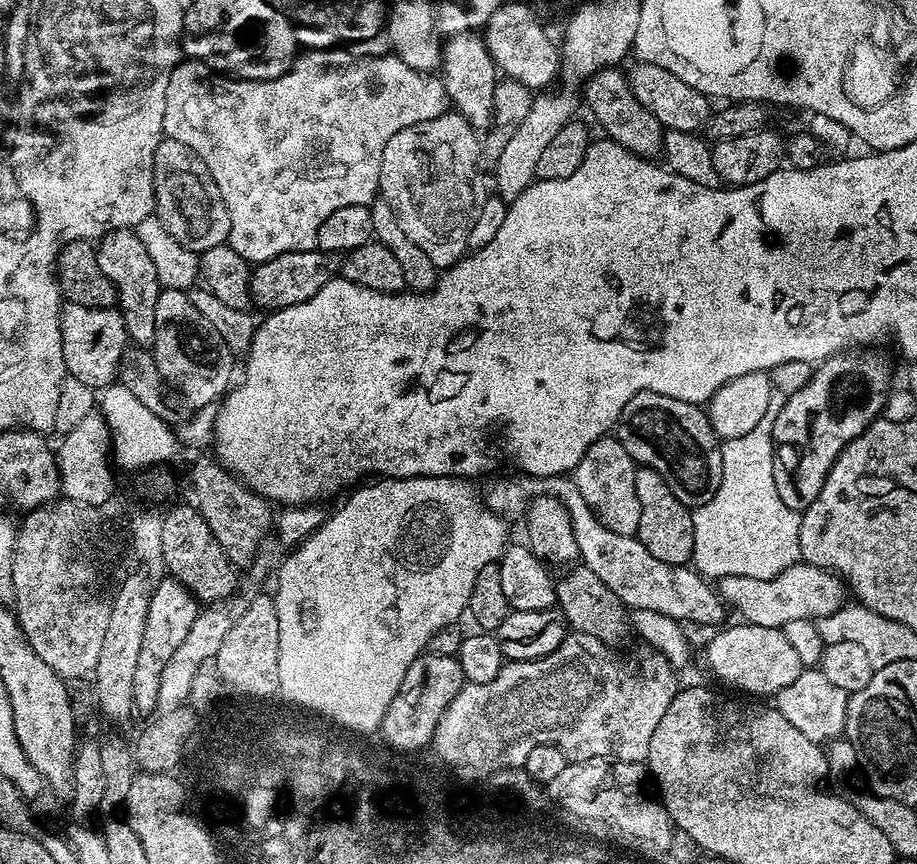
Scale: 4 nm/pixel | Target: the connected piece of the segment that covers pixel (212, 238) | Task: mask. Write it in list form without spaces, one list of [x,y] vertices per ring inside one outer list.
[[[161,140],[154,156],[152,173],[156,195],[154,214],[160,219],[170,238],[183,241],[185,224],[189,236],[183,241],[186,250],[199,254],[219,244],[227,244],[230,210],[226,210],[226,202],[222,202],[222,194],[214,182],[214,174],[210,174],[206,162],[198,158],[193,148],[182,146],[182,142],[177,140]]]

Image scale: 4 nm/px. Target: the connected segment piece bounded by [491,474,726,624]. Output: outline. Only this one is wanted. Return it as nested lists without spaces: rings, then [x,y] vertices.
[[[527,474],[519,478],[521,480],[498,481],[492,488],[491,503],[508,517],[516,516],[519,512],[521,515],[535,496],[557,496],[570,514],[578,556],[583,567],[594,570],[594,574],[598,574],[598,578],[602,578],[602,582],[610,586],[614,594],[618,594],[625,609],[657,611],[670,619],[679,622],[689,620],[692,624],[716,624],[723,618],[726,605],[720,599],[717,589],[708,585],[711,583],[705,577],[688,566],[658,562],[658,558],[654,558],[650,550],[646,550],[646,546],[642,546],[642,542],[635,536],[614,534],[614,530],[607,528],[596,517],[586,498],[582,498],[575,479],[567,475],[537,478]]]

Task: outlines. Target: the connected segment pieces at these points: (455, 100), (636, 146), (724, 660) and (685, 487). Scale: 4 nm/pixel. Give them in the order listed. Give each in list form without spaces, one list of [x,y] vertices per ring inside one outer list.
[[[437,3],[434,8],[436,31],[443,37],[442,79],[444,91],[448,93],[455,111],[465,116],[478,134],[484,134],[493,127],[495,121],[493,104],[498,69],[481,33],[475,27],[468,28],[468,24],[470,25],[469,9],[463,3],[460,4],[439,5]]]
[[[619,67],[604,68],[587,81],[588,84],[588,108],[596,115],[598,123],[604,127],[603,135],[609,140],[618,142],[626,150],[630,150],[636,156],[656,158],[664,150],[664,134],[666,129],[634,98],[634,90],[630,90],[627,75]]]
[[[739,622],[740,624],[732,626],[718,633],[708,644],[706,648],[706,660],[709,668],[726,683],[736,686],[740,690],[752,694],[762,694],[764,696],[775,696],[781,690],[790,686],[806,665],[801,661],[798,650],[790,644],[781,628],[766,628],[757,624]]]
[[[639,392],[626,402],[614,435],[626,446],[626,454],[637,466],[649,468],[662,476],[674,490],[674,498],[693,510],[701,508],[722,482],[721,441],[717,439],[708,413],[701,405],[682,402],[666,394]]]

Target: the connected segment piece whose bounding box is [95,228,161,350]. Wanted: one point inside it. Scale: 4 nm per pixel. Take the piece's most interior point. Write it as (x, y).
(121, 256)

